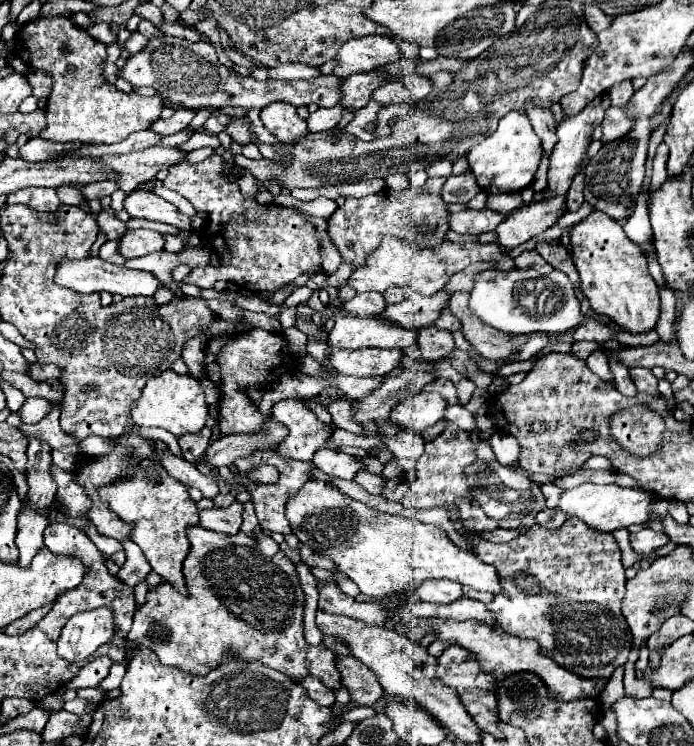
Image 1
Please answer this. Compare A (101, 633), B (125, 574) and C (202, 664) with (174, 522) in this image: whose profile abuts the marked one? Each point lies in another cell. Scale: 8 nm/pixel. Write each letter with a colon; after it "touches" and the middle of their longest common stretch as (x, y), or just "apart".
A: apart
B: touches (142, 551)
C: touches (182, 565)

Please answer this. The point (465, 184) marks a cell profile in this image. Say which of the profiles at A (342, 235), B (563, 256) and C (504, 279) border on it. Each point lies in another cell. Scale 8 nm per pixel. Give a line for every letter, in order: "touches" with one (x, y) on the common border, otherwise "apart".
A: touches (441, 191)
B: apart
C: apart

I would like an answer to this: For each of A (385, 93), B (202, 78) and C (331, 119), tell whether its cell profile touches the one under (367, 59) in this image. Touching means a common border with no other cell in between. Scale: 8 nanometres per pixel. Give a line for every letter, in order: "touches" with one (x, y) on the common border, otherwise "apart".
A: apart
B: touches (336, 75)
C: apart

